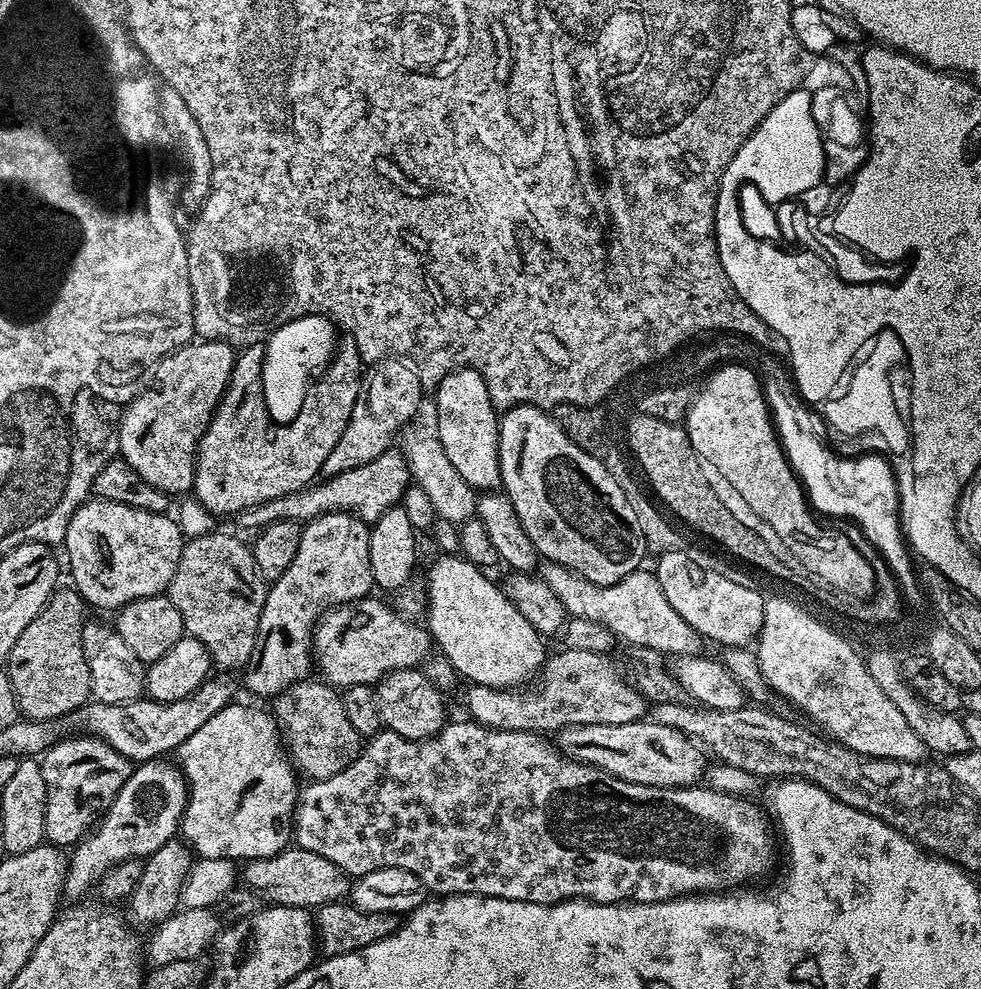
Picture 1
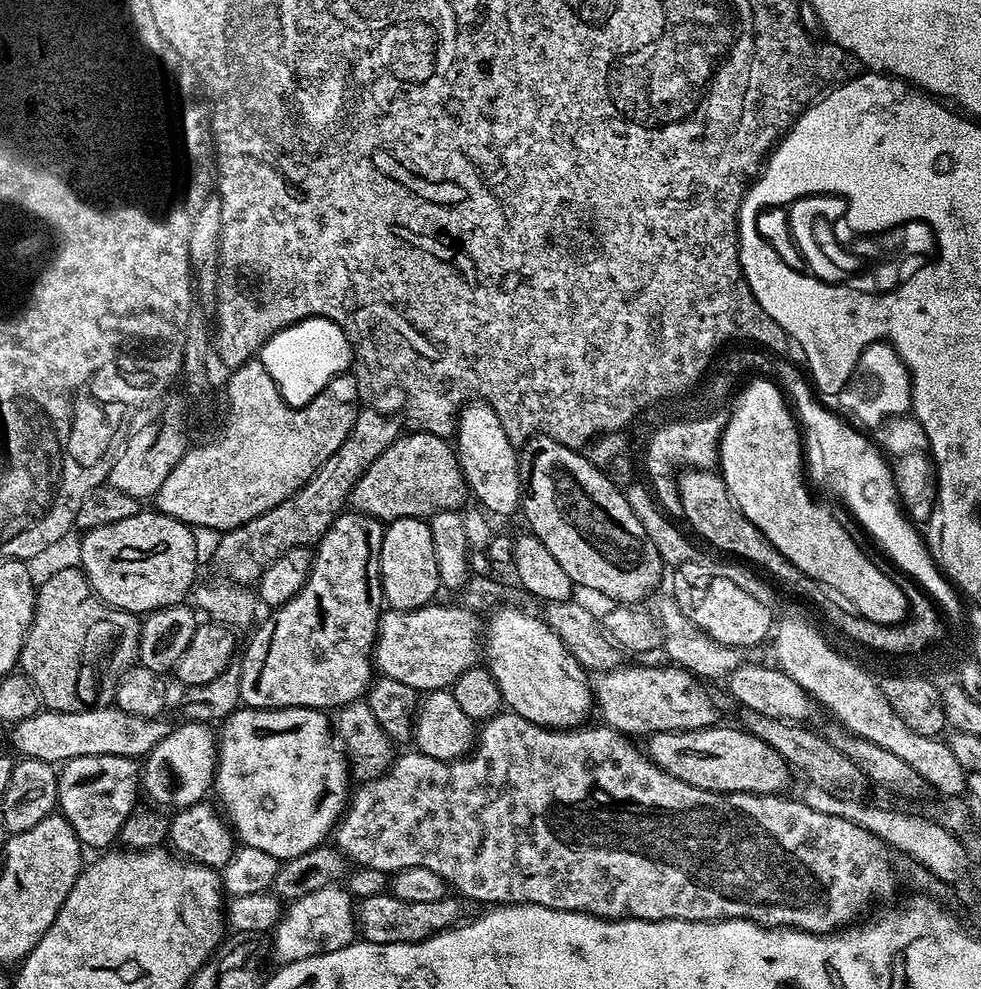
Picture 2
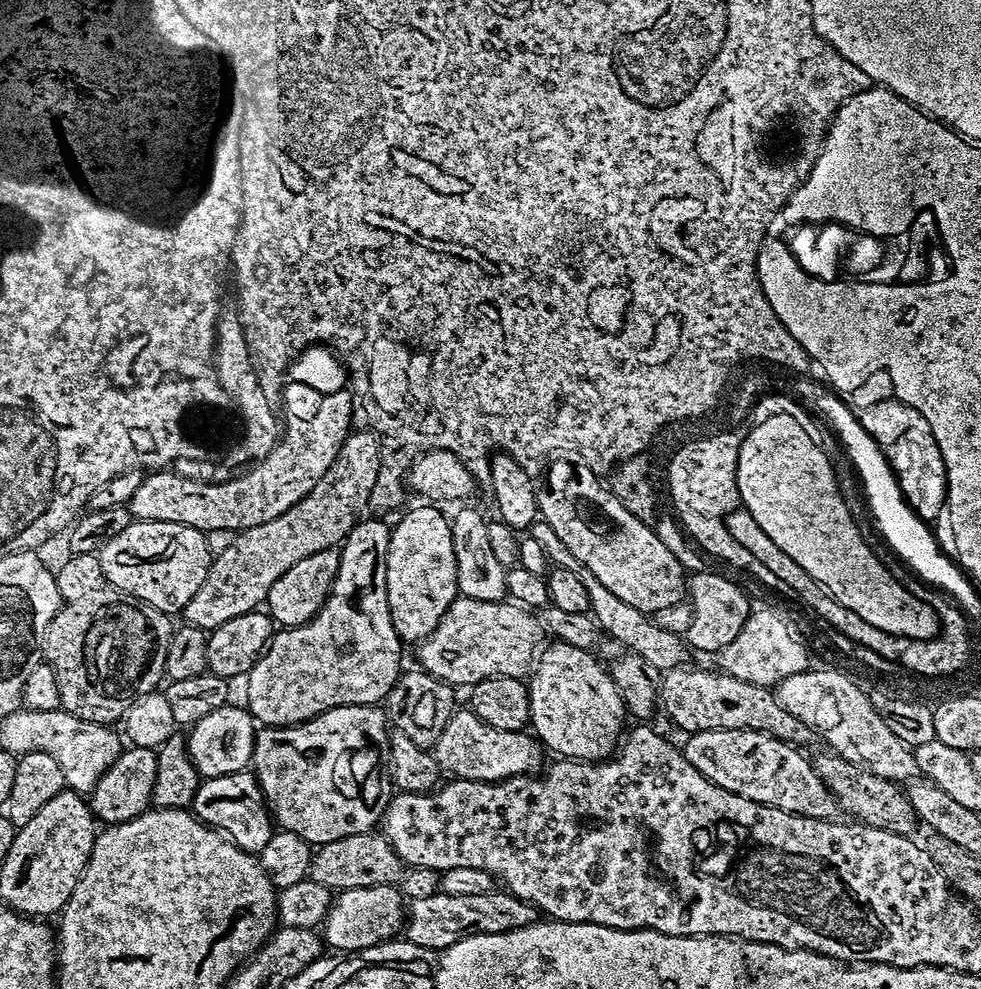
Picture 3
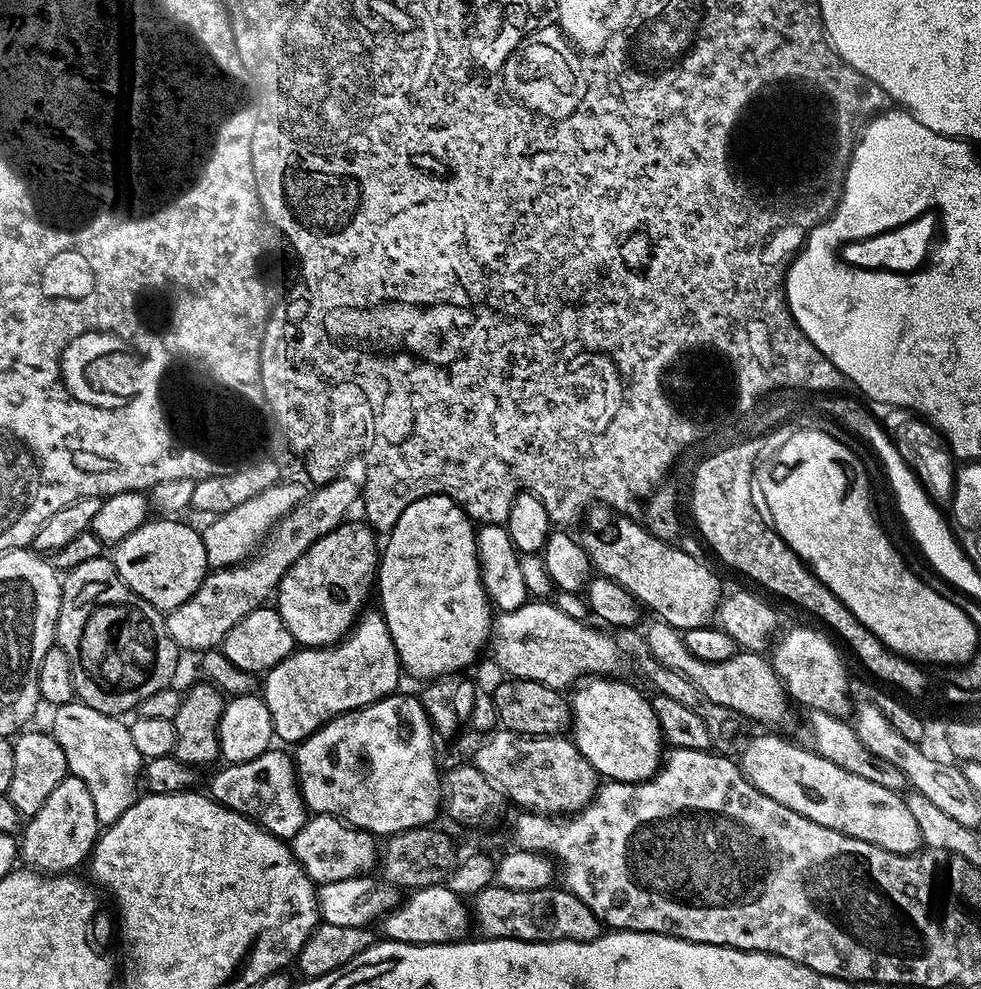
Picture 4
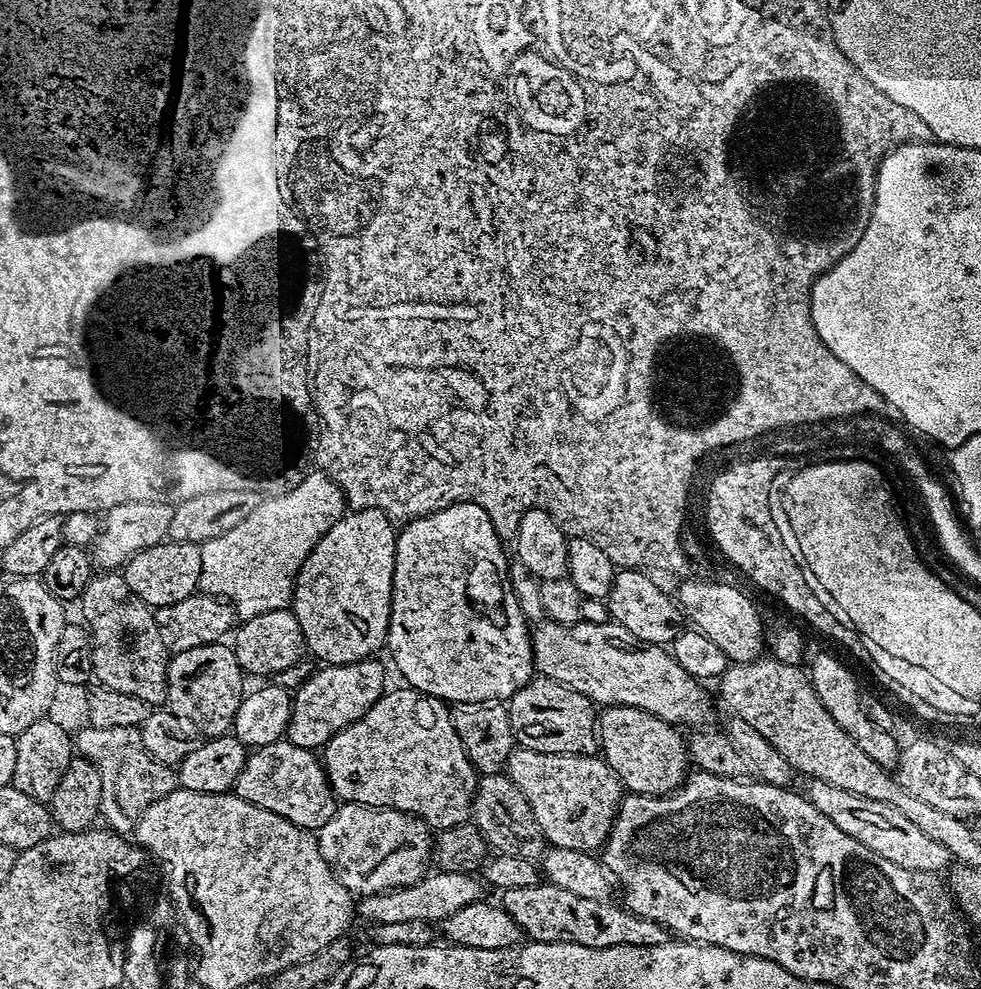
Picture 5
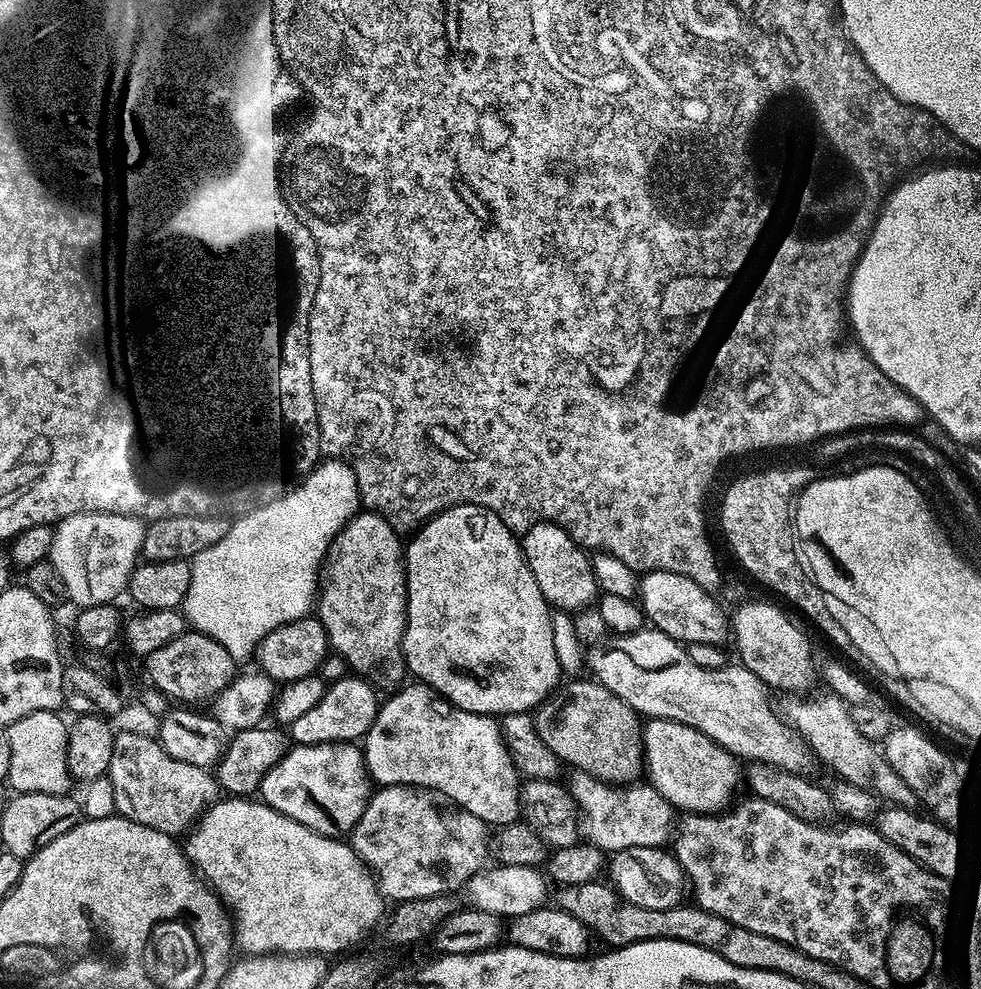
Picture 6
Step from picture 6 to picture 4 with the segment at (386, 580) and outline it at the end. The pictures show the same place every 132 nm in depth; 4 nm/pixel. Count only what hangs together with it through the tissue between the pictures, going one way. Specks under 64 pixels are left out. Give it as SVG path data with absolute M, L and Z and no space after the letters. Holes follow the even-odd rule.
M352 523L339 524L330 534L326 534L326 538L314 542L310 550L306 550L306 554L302 554L302 558L298 558L298 562L294 562L294 566L290 566L290 570L286 570L286 574L280 579L280 585L274 593L274 607L282 622L286 622L286 630L290 630L297 645L306 648L327 648L329 644L347 636L358 613L365 607L363 604L368 591L371 588L373 591L377 583L380 563L377 533L373 532L367 523Z

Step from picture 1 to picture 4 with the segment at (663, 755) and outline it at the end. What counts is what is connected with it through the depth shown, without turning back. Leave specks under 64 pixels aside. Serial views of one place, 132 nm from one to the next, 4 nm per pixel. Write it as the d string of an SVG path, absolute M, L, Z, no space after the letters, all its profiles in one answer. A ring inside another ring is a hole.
M756 736L745 742L738 765L744 778L766 798L774 798L774 802L818 822L818 826L844 832L887 852L907 855L921 847L915 820L897 791L848 773L807 747L799 748L780 736Z

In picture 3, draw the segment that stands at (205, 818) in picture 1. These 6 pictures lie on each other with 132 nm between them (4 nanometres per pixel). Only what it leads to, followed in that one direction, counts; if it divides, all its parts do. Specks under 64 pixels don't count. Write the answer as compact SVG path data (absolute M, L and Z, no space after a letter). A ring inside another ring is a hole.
M355 704L354 706L338 706L331 708L323 716L316 716L304 724L294 724L291 726L264 726L257 731L256 745L252 751L251 767L256 768L255 775L260 781L260 786L264 791L264 798L274 817L275 823L285 832L293 832L300 835L305 843L311 846L329 844L338 838L346 838L350 834L362 834L363 832L373 831L381 823L386 807L385 801L368 801L368 792L364 787L372 780L372 771L380 764L380 751L387 749L390 744L390 721L386 715L385 709L380 706L370 704Z

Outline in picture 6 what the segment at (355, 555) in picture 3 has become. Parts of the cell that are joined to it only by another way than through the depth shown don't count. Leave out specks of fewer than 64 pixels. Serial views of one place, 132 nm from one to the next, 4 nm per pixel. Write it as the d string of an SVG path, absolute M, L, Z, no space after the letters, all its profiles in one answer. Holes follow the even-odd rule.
M349 674L343 680L329 683L324 696L307 714L301 714L290 726L290 736L297 745L346 744L359 741L372 728L381 701L376 700L377 689L369 681Z

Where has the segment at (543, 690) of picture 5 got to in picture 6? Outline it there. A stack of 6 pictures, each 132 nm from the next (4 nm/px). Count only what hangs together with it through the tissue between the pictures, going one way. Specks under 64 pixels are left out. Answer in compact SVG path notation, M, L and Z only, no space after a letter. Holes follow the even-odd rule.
M587 679L565 683L535 709L538 738L554 750L561 765L568 767L569 764L569 769L617 786L639 781L646 768L641 717L629 704L622 702L622 698L606 690L606 686L596 683L595 679Z

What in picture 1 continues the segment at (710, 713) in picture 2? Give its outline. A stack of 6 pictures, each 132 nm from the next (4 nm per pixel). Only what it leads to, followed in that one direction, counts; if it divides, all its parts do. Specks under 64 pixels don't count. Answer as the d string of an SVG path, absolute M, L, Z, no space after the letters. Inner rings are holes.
M564 648L557 656L549 655L539 673L537 688L521 686L515 690L506 688L491 688L481 684L472 684L468 692L467 719L498 730L522 730L523 732L539 732L541 734L556 734L562 728L572 726L618 726L626 722L645 719L649 715L650 705L633 684L629 684L625 673L620 672L611 664L609 657L602 653L591 653L589 650Z

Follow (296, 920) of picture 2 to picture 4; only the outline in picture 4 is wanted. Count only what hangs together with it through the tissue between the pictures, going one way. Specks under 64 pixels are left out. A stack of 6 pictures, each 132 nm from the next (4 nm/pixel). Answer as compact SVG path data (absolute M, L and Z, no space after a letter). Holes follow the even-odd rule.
M444 884L409 891L395 909L383 917L383 935L403 944L454 944L469 935L470 908L465 897Z

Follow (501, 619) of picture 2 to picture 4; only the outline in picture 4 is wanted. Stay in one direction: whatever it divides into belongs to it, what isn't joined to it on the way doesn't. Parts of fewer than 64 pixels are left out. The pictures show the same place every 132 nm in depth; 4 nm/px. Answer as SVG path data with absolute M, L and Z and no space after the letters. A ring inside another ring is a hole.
M588 678L571 693L573 696L572 700L570 696L570 739L584 755L586 762L590 762L592 769L601 777L636 784L639 780L648 780L655 776L657 768L660 767L662 737L649 697L644 697L634 685L623 684L616 679L620 678Z

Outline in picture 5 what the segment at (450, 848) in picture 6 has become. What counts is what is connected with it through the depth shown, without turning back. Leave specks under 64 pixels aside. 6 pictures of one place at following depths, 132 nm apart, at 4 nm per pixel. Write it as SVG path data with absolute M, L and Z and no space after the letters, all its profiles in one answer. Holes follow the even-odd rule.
M346 802L318 830L318 839L323 857L348 892L363 898L412 885L425 876L432 860L428 832L429 825L420 816Z

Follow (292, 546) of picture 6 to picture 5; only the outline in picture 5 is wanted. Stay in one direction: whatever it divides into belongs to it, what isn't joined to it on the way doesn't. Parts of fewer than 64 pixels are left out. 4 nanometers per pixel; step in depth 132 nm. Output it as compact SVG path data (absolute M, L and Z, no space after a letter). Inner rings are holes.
M312 471L307 481L292 491L288 500L276 500L276 504L260 503L250 514L250 518L246 518L246 522L236 526L236 532L232 532L232 536L222 534L200 545L202 574L199 591L227 600L235 615L244 620L266 614L270 610L288 608L292 599L292 585L296 583L296 576L306 562L310 550L314 550L317 542L339 522L345 512L346 501L342 489L325 472Z

